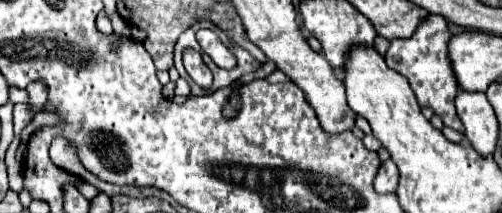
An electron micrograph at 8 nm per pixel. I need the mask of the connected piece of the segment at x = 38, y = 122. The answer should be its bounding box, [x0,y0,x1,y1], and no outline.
[20,111,59,143]

